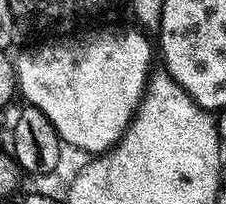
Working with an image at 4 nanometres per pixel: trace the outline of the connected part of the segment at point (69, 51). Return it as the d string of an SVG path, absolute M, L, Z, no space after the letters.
M136 31L102 34L79 46L42 46L27 58L19 57L16 62L18 89L29 105L52 120L59 138L67 147L75 146L78 150L87 150L87 155L96 156L113 146L129 125L148 81L149 64L150 46Z

